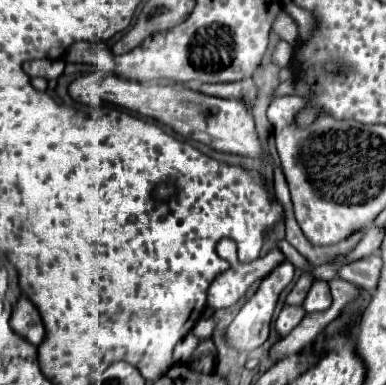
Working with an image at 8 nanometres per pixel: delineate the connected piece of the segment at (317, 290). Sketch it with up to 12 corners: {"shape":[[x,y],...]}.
{"shape":[[314,282],[302,308],[306,314],[332,306],[328,282]]}

